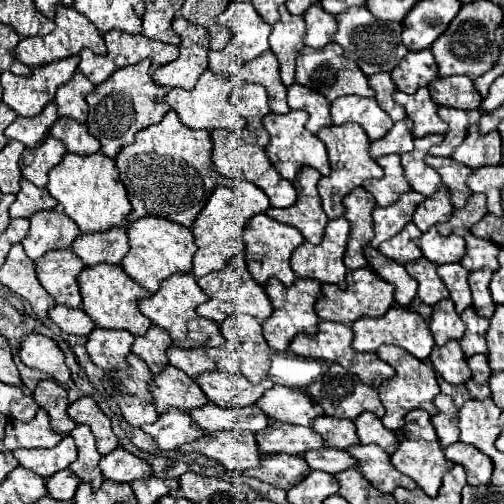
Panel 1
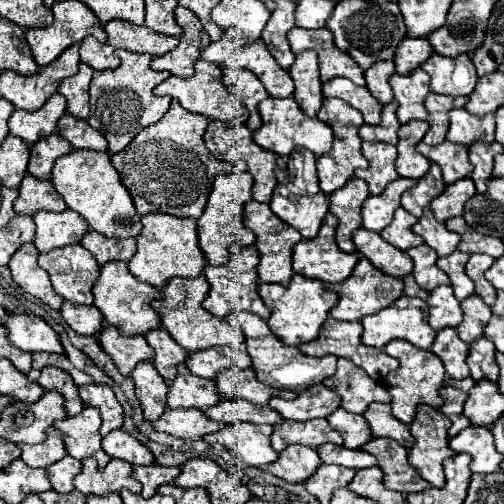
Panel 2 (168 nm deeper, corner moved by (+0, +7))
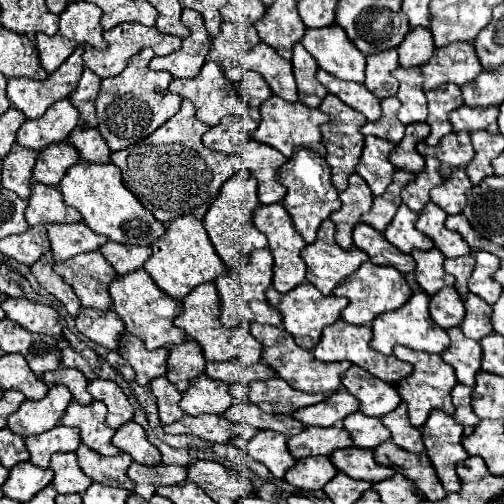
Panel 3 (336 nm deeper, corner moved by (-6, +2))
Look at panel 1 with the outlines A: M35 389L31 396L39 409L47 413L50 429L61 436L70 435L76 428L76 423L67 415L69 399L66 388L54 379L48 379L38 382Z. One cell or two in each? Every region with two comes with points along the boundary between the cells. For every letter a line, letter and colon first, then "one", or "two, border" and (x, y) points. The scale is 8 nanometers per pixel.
A: one

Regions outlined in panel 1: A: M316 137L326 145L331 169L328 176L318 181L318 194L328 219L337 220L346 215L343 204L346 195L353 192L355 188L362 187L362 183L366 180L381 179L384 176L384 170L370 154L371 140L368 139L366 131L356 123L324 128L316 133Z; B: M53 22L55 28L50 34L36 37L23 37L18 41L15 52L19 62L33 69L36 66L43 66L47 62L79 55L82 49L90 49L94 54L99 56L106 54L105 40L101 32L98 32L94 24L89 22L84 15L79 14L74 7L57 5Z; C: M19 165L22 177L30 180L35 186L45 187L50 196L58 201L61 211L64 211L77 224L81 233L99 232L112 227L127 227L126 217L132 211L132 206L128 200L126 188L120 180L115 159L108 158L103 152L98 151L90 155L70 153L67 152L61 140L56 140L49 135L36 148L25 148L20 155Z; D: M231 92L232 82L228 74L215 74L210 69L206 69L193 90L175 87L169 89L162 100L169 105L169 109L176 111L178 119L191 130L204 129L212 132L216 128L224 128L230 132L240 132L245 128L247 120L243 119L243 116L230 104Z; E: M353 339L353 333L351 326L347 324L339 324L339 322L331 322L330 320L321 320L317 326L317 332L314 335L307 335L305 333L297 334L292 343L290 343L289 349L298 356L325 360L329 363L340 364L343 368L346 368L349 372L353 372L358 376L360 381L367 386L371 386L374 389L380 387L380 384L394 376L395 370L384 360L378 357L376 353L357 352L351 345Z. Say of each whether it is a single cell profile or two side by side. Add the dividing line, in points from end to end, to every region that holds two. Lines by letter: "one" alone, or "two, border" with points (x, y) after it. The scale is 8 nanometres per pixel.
A: one
B: one
C: two, border (67, 152), (49, 170), (45, 186)
D: one
E: one

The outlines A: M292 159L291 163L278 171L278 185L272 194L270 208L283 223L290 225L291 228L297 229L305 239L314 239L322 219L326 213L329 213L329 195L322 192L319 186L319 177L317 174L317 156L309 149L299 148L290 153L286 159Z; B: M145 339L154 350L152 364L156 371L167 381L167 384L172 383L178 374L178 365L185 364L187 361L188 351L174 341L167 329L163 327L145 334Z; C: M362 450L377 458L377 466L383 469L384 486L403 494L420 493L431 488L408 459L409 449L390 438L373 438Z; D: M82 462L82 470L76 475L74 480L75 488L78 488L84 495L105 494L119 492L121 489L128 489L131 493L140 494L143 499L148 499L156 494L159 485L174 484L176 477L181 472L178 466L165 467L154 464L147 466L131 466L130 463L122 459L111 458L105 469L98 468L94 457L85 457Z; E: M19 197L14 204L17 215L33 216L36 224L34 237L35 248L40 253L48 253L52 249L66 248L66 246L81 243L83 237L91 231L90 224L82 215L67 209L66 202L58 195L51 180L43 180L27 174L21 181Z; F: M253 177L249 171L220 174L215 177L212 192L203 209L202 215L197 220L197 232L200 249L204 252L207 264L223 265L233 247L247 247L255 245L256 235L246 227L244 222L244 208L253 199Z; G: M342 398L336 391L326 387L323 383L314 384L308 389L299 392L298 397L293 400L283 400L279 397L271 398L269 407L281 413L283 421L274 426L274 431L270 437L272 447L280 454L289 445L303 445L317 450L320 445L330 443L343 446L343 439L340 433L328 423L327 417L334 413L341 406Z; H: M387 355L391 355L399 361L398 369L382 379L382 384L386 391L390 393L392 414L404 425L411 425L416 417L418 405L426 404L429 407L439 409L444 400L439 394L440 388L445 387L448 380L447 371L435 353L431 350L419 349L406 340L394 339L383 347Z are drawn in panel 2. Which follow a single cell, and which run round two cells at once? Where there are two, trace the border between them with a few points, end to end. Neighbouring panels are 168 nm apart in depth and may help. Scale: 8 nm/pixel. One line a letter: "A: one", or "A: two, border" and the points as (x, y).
A: one
B: one
C: one
D: two, border (133, 466), (131, 468), (131, 476), (141, 485), (140, 493)
E: two, border (66, 209), (60, 211), (38, 210), (32, 215)
F: one
G: two, border (326, 418), (316, 417), (300, 421), (283, 420)
H: one

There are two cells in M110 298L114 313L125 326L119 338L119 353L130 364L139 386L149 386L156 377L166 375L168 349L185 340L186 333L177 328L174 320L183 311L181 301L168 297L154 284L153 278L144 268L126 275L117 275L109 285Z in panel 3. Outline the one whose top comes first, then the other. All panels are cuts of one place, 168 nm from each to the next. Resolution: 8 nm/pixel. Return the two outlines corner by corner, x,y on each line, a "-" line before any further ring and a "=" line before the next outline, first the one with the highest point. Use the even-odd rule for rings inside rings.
143,267
126,275
117,275
110,282
109,293
112,300
111,309
122,320
125,331
141,338
146,349
169,349
170,346
182,343
185,340
186,333
184,330
177,328
174,324
174,320
183,311
181,301
168,297
168,294
160,290
=
124,331
119,338
119,353
133,368
139,386
149,386
154,378
166,375
167,348
148,350
141,338

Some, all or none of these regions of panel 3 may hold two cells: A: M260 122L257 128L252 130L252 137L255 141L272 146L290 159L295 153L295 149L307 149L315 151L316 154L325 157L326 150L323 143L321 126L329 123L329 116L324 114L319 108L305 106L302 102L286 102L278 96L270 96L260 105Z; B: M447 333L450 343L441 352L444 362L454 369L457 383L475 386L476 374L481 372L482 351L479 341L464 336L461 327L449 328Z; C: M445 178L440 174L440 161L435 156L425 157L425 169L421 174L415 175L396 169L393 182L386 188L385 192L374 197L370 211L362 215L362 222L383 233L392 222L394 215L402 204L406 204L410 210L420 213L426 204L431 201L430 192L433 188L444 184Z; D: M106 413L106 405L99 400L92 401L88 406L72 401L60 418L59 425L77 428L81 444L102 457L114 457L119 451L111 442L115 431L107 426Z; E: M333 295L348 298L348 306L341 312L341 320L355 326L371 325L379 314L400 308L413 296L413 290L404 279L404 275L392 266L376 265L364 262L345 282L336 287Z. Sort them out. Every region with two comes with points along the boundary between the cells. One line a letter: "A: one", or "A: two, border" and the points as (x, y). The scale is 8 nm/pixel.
A: one
B: one
C: two, border (415, 175), (400, 193), (403, 202)
D: one
E: one

